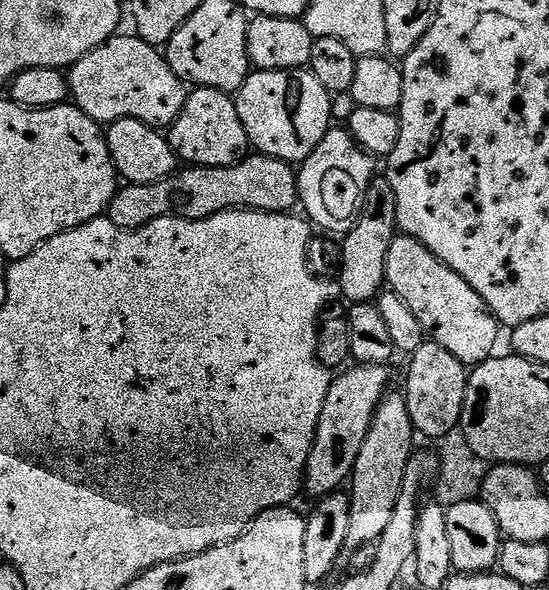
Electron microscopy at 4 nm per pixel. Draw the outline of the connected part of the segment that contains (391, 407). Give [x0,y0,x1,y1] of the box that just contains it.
[345,393,414,552]

